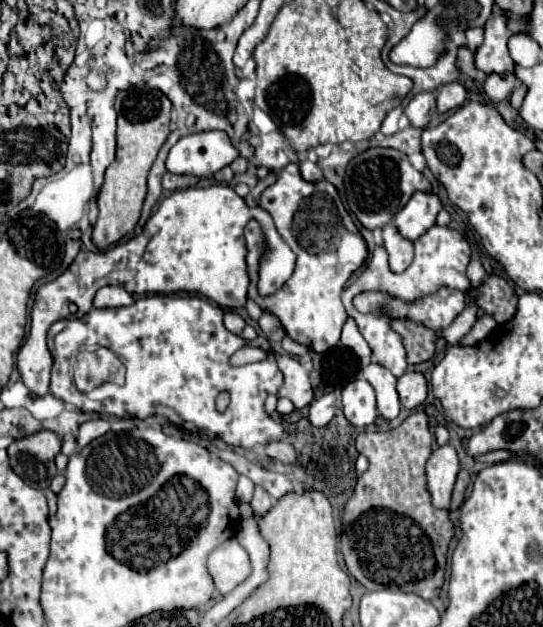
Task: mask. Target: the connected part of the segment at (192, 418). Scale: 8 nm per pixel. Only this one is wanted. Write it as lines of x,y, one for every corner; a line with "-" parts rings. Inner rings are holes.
156,294
140,298
126,308
92,308
84,318
68,318
52,324
48,332
48,348
54,356
50,392
76,404
84,412
90,412
90,402
80,398
70,376
70,356
82,344
106,346
124,356
128,368
124,398
130,398
130,404
126,410
120,410
120,418
148,418
152,414
162,414
186,430
208,430
226,444
242,448
266,444
268,440
282,440
286,438
284,426
264,412
266,396
276,394
282,386
282,372
268,338
260,336
254,342
246,342
236,336
242,334
244,326
246,322
240,314
226,312
224,316
220,306
198,296
-
248,344
260,346
268,356
262,362
240,366
238,372
234,372
228,358
-
220,390
230,392
226,412
218,412
214,404

